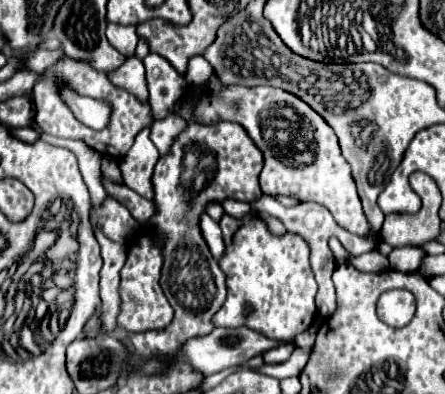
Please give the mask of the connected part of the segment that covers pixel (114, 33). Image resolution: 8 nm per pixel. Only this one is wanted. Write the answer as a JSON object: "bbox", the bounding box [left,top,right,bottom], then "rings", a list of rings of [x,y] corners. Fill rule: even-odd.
{"bbox":[106,23,136,53],"rings":[[[110,23],[106,27],[106,37],[112,43],[112,47],[120,53],[134,53],[136,49],[136,27]]]}

